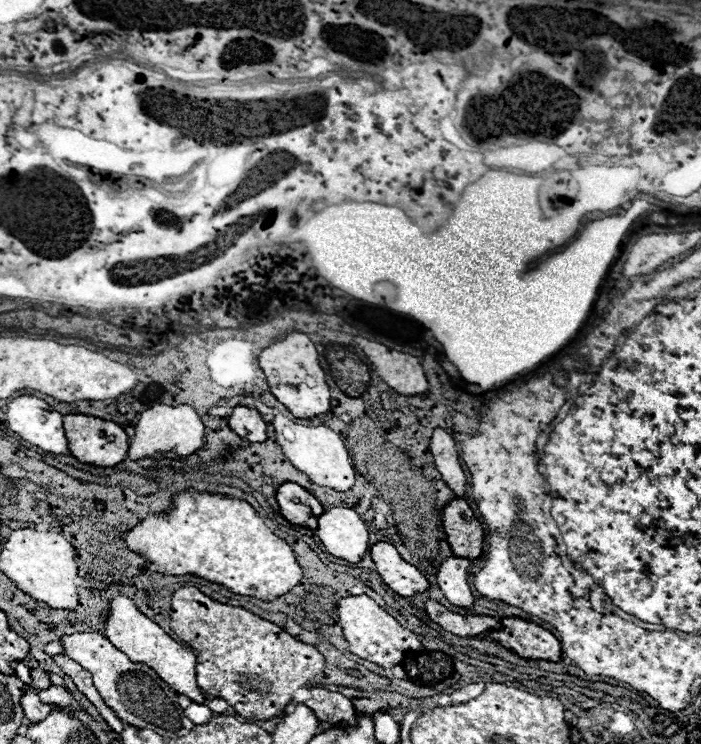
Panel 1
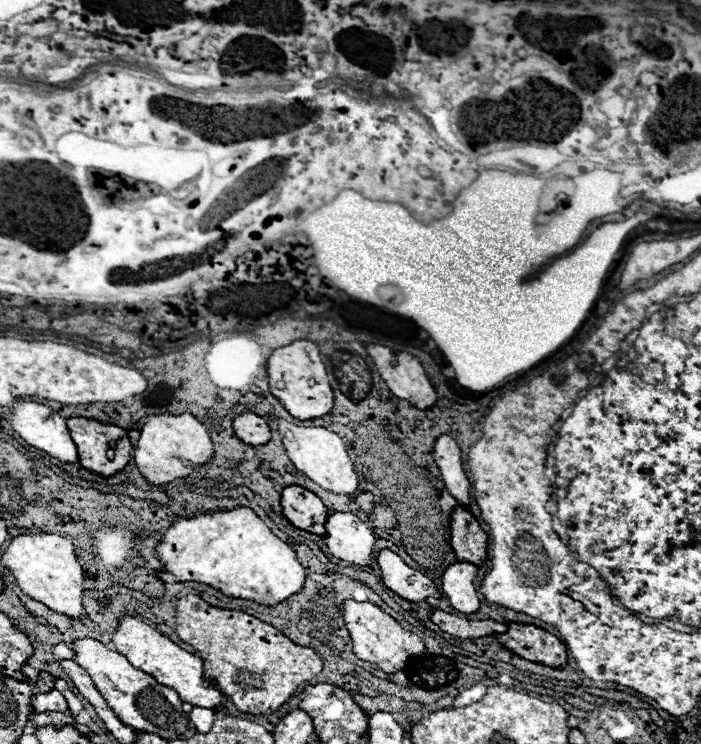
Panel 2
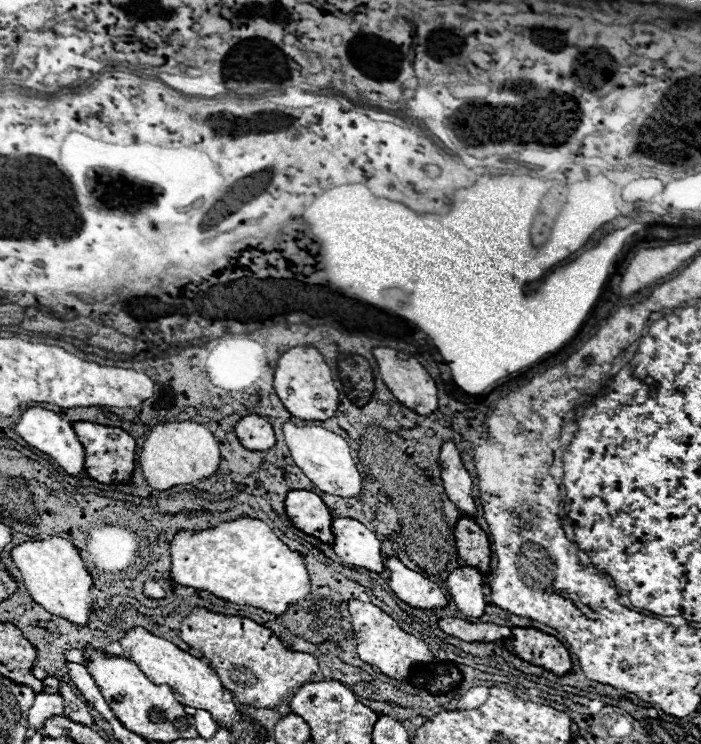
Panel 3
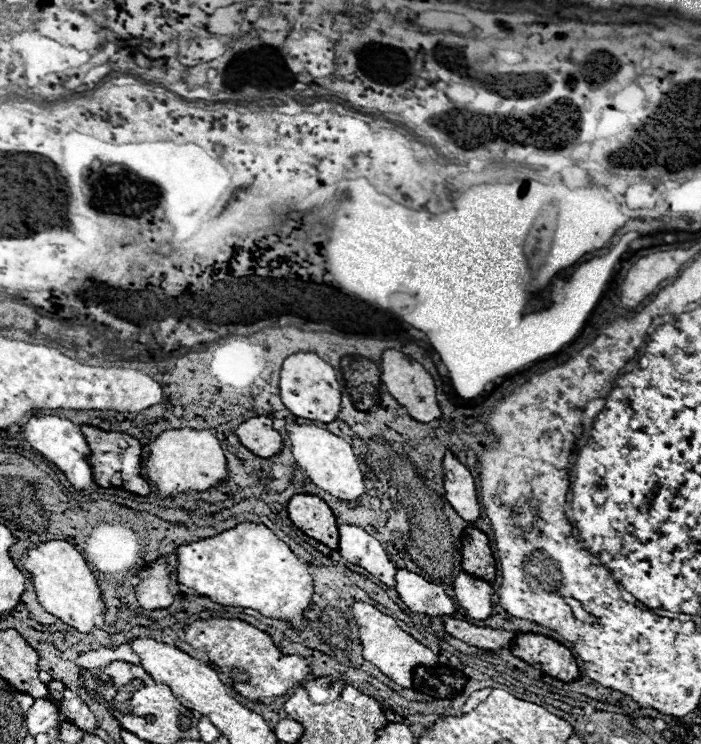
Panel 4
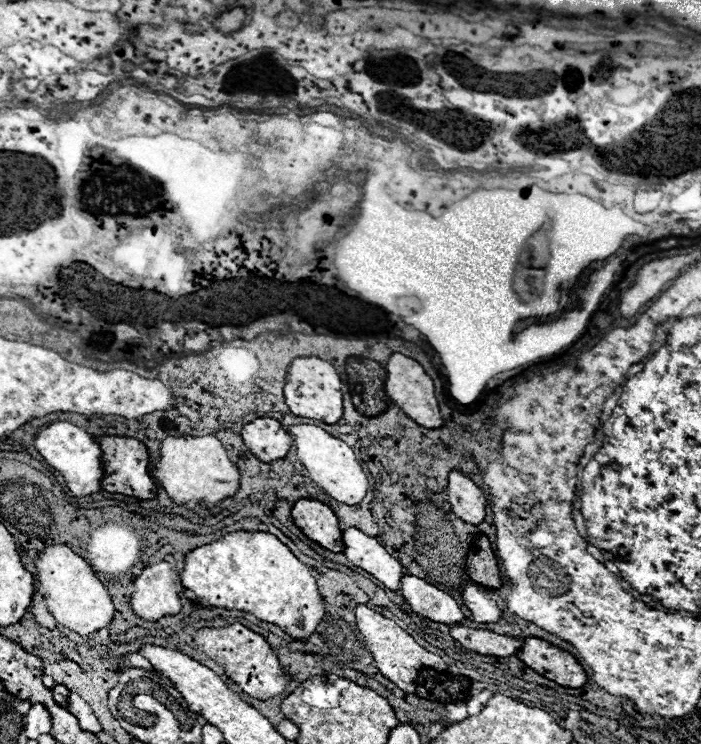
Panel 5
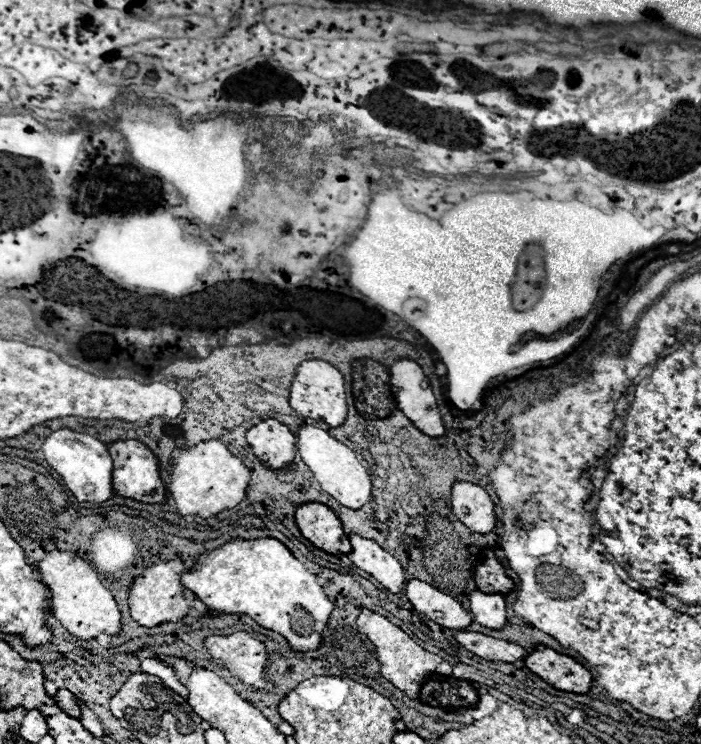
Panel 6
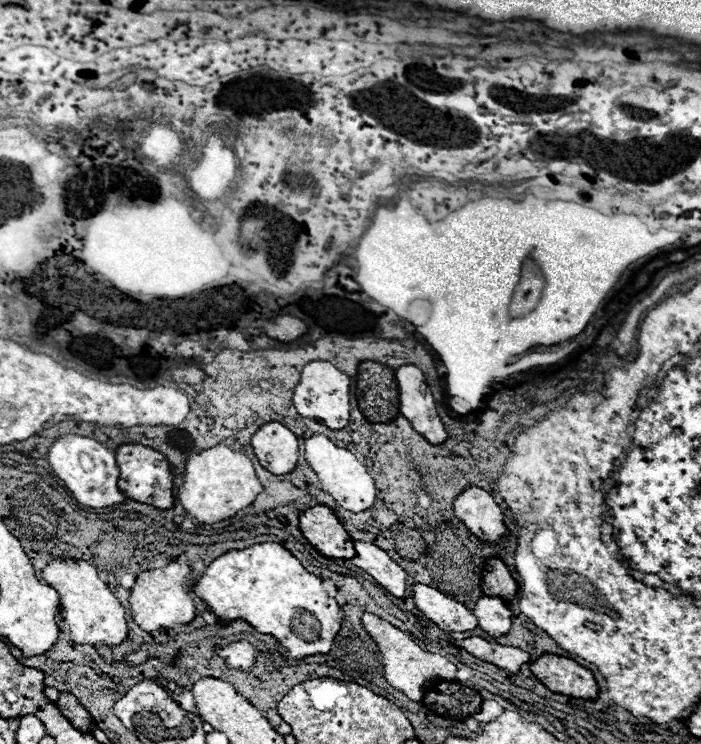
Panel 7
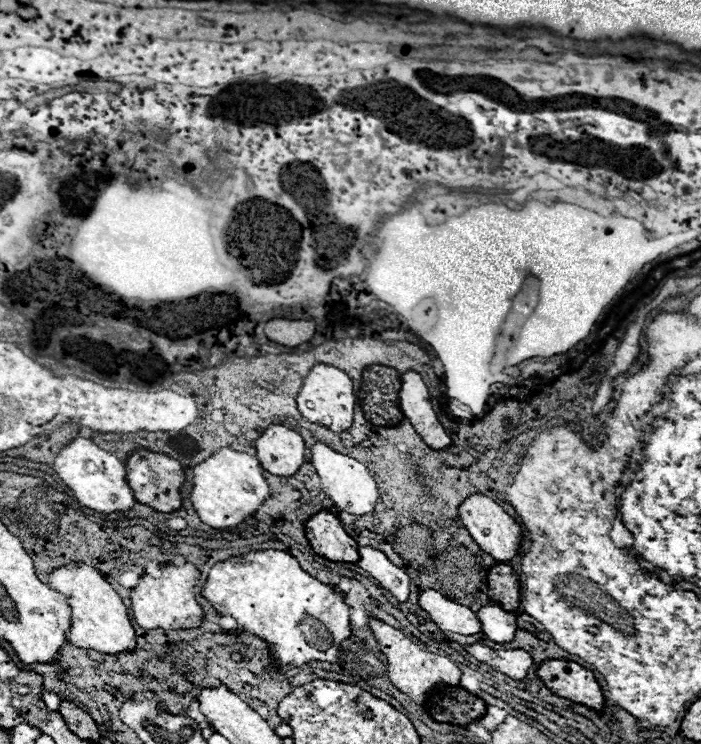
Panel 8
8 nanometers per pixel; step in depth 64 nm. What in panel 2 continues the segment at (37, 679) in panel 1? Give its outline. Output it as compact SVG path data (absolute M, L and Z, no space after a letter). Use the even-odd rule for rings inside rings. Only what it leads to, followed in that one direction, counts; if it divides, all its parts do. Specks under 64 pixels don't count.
M40 672L34 686L36 686L38 692L50 692L54 688L54 676L48 674L48 672Z

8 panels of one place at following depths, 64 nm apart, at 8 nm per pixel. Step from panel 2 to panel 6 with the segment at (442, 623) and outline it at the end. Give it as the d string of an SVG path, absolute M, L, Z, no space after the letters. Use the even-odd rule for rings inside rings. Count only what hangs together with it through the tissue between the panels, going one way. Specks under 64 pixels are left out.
M456 630L454 638L460 642L460 646L464 646L466 650L470 650L472 654L476 654L484 660L516 662L516 660L522 660L526 656L526 650L520 644L508 642L508 640L498 640L498 638L480 634L480 632Z

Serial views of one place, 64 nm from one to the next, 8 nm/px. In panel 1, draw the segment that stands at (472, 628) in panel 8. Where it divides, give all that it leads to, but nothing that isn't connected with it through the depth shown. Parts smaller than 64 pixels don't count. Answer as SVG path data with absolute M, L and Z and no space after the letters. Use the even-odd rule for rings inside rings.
M390 542L372 544L370 558L382 580L400 596L408 598L428 590L428 580L424 578L424 574L416 566L402 560L398 550Z

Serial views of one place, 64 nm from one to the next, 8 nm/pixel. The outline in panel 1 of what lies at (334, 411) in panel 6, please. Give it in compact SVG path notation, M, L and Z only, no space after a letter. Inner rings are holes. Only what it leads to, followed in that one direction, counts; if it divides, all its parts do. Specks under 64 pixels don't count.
M290 332L282 340L272 342L258 356L258 364L268 380L270 392L296 416L312 418L328 412L330 408L330 388L324 380L324 370L318 360L316 346L302 332Z

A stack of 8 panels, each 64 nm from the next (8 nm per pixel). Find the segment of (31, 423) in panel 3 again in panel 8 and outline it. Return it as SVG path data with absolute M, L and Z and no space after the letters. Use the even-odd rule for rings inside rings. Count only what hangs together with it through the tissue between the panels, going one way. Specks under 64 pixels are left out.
M76 436L70 442L66 442L60 452L56 454L52 468L62 478L62 482L74 492L74 498L96 512L110 514L110 512L126 512L134 506L136 498L126 482L126 470L124 464L110 452L96 446L92 440Z

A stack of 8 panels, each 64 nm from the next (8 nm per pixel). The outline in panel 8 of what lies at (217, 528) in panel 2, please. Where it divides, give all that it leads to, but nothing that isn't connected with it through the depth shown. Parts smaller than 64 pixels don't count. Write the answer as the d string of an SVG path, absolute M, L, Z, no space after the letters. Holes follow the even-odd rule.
M252 550L248 556L230 556L228 560L214 564L200 590L200 596L204 596L218 614L232 616L236 618L238 626L246 628L250 634L266 638L280 666L302 666L308 660L334 662L338 658L342 640L350 636L348 606L342 602L342 598L338 598L334 592L330 594L330 586L306 574L298 560L284 550ZM190 562L182 566L166 566L158 576L144 574L136 588L132 588L130 602L134 620L144 630L164 628L164 630L178 630L178 628L198 628L204 620L204 612L196 602L196 588L200 582L200 570L192 568Z

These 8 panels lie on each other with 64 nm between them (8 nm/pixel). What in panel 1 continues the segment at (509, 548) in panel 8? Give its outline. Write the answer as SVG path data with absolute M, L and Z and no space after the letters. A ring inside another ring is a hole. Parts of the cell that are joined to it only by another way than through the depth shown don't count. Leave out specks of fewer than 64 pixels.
M434 428L430 438L430 452L434 456L434 462L442 480L452 488L456 496L462 498L466 492L466 474L460 466L454 438L446 430Z

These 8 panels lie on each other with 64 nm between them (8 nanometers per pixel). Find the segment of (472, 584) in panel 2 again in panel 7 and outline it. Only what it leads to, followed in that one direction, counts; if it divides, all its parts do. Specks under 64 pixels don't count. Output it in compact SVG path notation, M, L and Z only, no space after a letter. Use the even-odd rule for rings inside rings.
M482 596L478 598L472 612L478 618L478 626L492 636L504 636L512 626L512 618L510 618L512 614L506 602L500 598Z

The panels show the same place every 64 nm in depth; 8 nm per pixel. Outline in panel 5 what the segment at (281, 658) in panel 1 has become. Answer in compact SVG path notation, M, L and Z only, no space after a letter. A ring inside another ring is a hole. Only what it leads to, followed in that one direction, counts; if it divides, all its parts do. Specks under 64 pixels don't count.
M238 622L220 628L212 628L212 626L200 628L192 634L192 640L198 650L206 652L214 662L226 668L226 674L232 682L236 682L248 696L254 696L258 700L268 700L272 696L278 696L280 692L284 692L290 680L294 680L288 674L288 668L284 668L276 658L268 640Z

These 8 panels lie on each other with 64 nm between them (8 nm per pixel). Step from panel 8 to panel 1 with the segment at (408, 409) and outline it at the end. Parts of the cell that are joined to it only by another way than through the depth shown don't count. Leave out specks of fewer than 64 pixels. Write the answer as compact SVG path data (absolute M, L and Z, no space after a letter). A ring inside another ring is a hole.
M354 336L358 348L370 360L374 372L398 394L414 396L428 392L426 374L418 362L418 358L386 348L384 344L366 340L362 336Z

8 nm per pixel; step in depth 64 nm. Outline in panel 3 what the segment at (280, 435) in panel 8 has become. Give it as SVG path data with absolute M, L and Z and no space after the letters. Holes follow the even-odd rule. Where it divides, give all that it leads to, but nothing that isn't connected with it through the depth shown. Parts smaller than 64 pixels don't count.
M256 414L240 418L234 426L234 432L242 446L246 446L248 450L268 450L276 442L272 424Z

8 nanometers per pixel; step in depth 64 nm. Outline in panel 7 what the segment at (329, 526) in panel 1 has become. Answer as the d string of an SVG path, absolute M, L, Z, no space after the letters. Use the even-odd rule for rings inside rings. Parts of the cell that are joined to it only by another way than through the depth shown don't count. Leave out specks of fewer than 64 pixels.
M354 540L356 556L352 562L368 572L380 586L384 586L392 596L406 596L406 572L376 544Z

